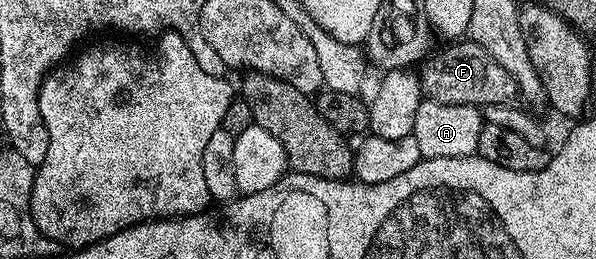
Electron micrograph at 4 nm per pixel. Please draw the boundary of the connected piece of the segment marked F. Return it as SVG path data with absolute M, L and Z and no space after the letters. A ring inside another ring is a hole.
M456 41L448 46L452 47L440 52L424 68L419 68L420 88L425 99L438 101L438 105L470 105L483 109L490 105L512 103L517 98L514 77L502 69L502 65L498 65L498 61L494 61L482 45Z

